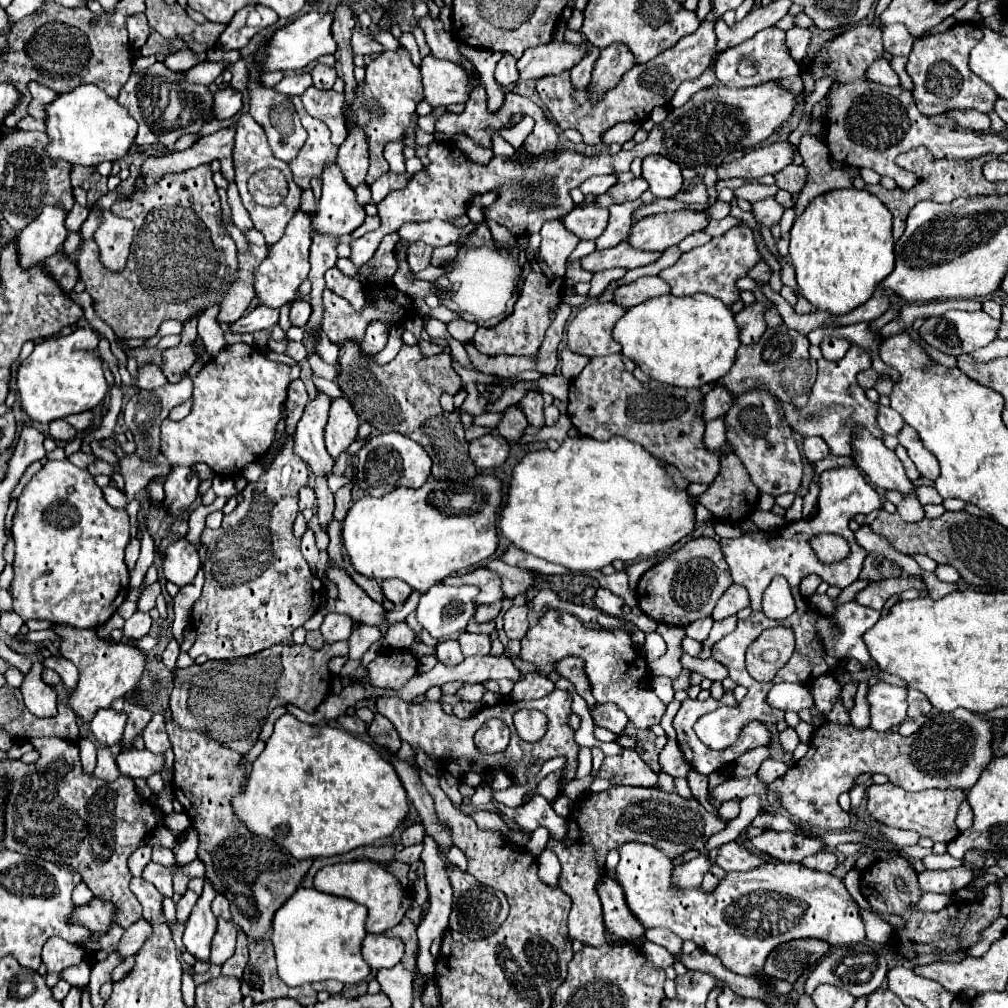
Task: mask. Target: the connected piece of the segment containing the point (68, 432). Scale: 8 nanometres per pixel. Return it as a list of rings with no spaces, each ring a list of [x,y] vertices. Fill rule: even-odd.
[[[63,419],[51,421],[49,423],[49,433],[51,433],[51,437],[55,441],[71,441],[77,435],[77,431],[67,421],[63,421]]]

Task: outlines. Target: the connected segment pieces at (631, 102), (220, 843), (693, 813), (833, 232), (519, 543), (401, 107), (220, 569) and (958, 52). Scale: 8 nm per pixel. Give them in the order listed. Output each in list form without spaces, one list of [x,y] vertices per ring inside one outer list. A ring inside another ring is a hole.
[[[703,21],[693,35],[681,39],[675,47],[663,51],[657,59],[651,59],[643,65],[631,67],[623,75],[619,85],[615,89],[611,89],[603,97],[603,101],[599,101],[595,105],[591,101],[587,101],[587,97],[585,97],[587,91],[577,91],[571,85],[569,71],[559,73],[559,75],[545,75],[545,77],[537,79],[537,93],[543,99],[547,111],[553,115],[555,123],[563,131],[577,129],[583,135],[585,145],[597,145],[597,143],[601,143],[601,135],[607,129],[611,129],[613,125],[623,123],[623,121],[643,123],[645,119],[649,119],[653,107],[667,105],[683,81],[695,79],[705,71],[705,67],[709,65],[709,57],[713,55],[715,43],[717,43],[717,39],[713,37],[713,23]]]
[[[173,719],[167,721],[167,735],[169,735],[169,741],[173,745],[173,753],[175,753],[175,763],[173,763],[175,773],[173,773],[173,781],[171,781],[173,795],[185,807],[185,813],[189,815],[193,829],[199,833],[197,857],[205,863],[205,881],[211,883],[217,893],[223,893],[229,899],[233,923],[239,925],[249,937],[263,939],[271,929],[273,915],[299,889],[299,885],[303,883],[303,877],[307,875],[313,861],[311,859],[309,861],[297,861],[297,859],[293,859],[293,855],[289,851],[275,845],[273,841],[259,839],[233,813],[231,799],[235,795],[239,795],[247,783],[245,781],[247,771],[241,765],[243,757],[239,753],[233,753],[233,749],[223,747],[221,743],[217,743],[217,741],[213,741],[201,733],[181,729]]]
[[[621,785],[579,799],[567,817],[567,837],[563,841],[549,839],[549,849],[561,861],[559,887],[573,899],[569,937],[589,945],[603,945],[607,941],[595,885],[604,874],[609,849],[617,849],[621,841],[641,841],[657,845],[669,859],[677,859],[689,849],[701,851],[707,839],[723,829],[725,821],[707,813],[699,801],[663,789],[629,789]]]
[[[835,189],[813,199],[803,215],[795,219],[789,239],[789,259],[795,267],[801,295],[811,305],[831,315],[845,315],[863,305],[873,295],[875,287],[893,271],[895,265],[895,239],[891,235],[891,217],[893,215],[889,213],[889,209],[881,209],[881,201],[877,201],[877,197],[859,189]]]
[[[613,435],[609,441],[567,437],[557,451],[531,451],[513,469],[509,503],[501,513],[503,535],[521,551],[573,571],[601,569],[613,561],[633,563],[667,551],[695,531],[695,503],[687,493],[689,483],[673,465],[661,463],[641,445]]]
[[[399,47],[397,51],[385,51],[377,55],[367,67],[365,67],[365,83],[357,87],[357,101],[353,103],[353,121],[365,129],[369,135],[369,173],[365,177],[365,183],[371,185],[375,179],[379,179],[383,173],[389,171],[389,165],[383,157],[385,141],[401,141],[405,137],[405,131],[409,127],[411,115],[415,113],[415,107],[425,99],[423,85],[421,85],[421,73],[411,63],[407,49]]]
[[[289,437],[289,441],[285,443],[285,447],[281,449],[281,453],[277,455],[277,459],[271,463],[271,467],[265,471],[263,477],[259,477],[259,481],[255,483],[247,483],[245,491],[243,491],[243,497],[245,501],[241,501],[233,513],[225,515],[223,517],[223,523],[219,529],[203,529],[201,533],[201,545],[205,547],[205,559],[203,559],[203,571],[205,571],[205,585],[203,585],[203,593],[201,597],[195,601],[193,605],[193,613],[191,613],[191,619],[193,619],[193,627],[197,631],[197,641],[195,645],[191,647],[189,651],[189,657],[199,657],[199,655],[207,655],[209,659],[233,659],[233,657],[245,657],[245,655],[253,655],[253,653],[259,653],[271,645],[277,645],[277,643],[285,643],[285,645],[291,645],[293,639],[291,639],[291,633],[301,627],[307,619],[311,619],[317,609],[319,609],[319,595],[321,595],[321,583],[319,579],[311,573],[307,561],[303,559],[301,555],[301,549],[299,549],[299,539],[293,535],[293,521],[299,513],[297,509],[297,491],[299,487],[307,485],[307,467],[305,467],[305,461],[301,461],[301,457],[297,457],[293,453],[293,445],[291,445],[293,437]]]
[[[955,23],[951,29],[931,37],[915,39],[913,51],[909,55],[907,73],[913,77],[913,99],[917,109],[925,115],[939,115],[951,109],[981,109],[989,113],[997,101],[997,93],[989,89],[973,71],[969,69],[969,53],[981,41],[981,27],[975,23]],[[961,75],[961,85],[959,85]]]

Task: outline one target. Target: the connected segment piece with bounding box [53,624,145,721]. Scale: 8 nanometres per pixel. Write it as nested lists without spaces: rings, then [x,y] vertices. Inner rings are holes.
[[[59,624],[53,629],[57,635],[63,637],[61,643],[63,657],[69,659],[79,669],[79,683],[69,697],[69,705],[79,717],[83,717],[83,721],[91,721],[99,709],[111,709],[111,703],[115,699],[123,697],[125,693],[137,687],[141,673],[145,669],[145,653],[137,645],[129,641],[119,641],[119,643],[101,641],[95,635],[94,628],[77,629],[77,627]]]

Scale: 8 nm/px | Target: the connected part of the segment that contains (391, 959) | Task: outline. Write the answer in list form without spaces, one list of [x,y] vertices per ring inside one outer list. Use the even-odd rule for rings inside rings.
[[[367,935],[363,941],[363,957],[373,971],[397,965],[403,953],[405,953],[405,945],[401,943],[401,939],[395,937]]]

